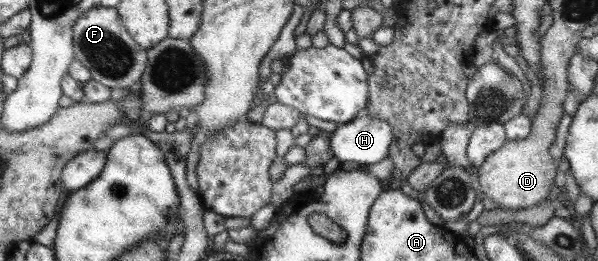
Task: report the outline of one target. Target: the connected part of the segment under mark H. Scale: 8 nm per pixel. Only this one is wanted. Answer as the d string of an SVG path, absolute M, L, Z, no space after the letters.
M361 114L348 123L336 126L329 138L329 149L339 163L354 161L360 166L372 165L372 163L378 163L386 157L391 140L392 129L386 121L380 121L380 119Z

